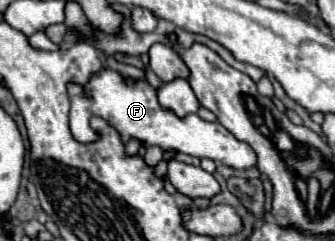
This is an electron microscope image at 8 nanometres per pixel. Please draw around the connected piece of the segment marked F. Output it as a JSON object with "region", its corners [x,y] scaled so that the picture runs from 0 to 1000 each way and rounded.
{"region":[[[325,278],[301,286],[296,303],[284,303],[272,320],[272,336],[242,361],[242,353],[206,353],[206,402],[212,402],[212,477],[206,477],[206,502],[212,502],[212,552],[224,560],[230,585],[242,593],[272,593],[290,577],[290,552],[272,535],[266,519],[266,485],[272,477],[296,477],[307,485],[325,519],[337,519],[361,577],[379,593],[391,568],[409,568],[415,585],[427,585],[433,602],[475,602],[487,627],[534,627],[534,635],[564,635],[576,651],[624,651],[648,676],[666,676],[666,685],[684,685],[696,701],[749,701],[761,693],[761,635],[749,618],[749,602],[737,602],[731,585],[713,585],[701,568],[690,568],[690,552],[678,552],[678,535],[666,535],[666,519],[654,510],[618,510],[606,502],[594,477],[558,477],[546,494],[534,494],[522,469],[510,461],[493,461],[475,419],[469,419],[469,394],[463,394],[463,369],[433,344],[433,336],[403,336],[403,353],[379,353],[373,344],[373,320]]]}

